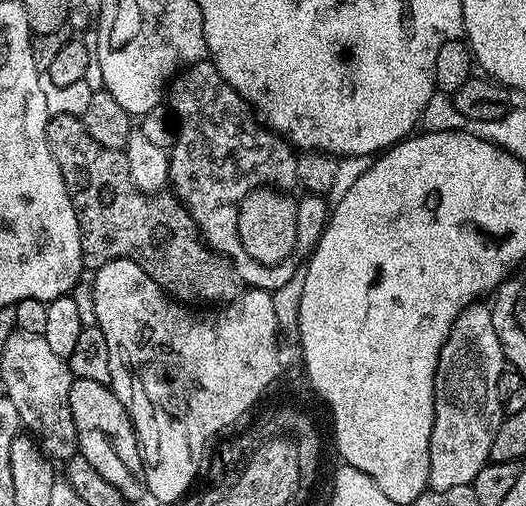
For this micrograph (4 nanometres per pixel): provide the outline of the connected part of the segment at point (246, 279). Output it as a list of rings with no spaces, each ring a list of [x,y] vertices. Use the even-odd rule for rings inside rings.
[[[212,61],[193,63],[190,67],[184,68],[170,82],[167,88],[167,107],[172,118],[173,115],[177,118],[177,131],[175,127],[175,134],[172,136],[171,146],[167,151],[172,194],[176,195],[189,210],[193,220],[197,222],[198,232],[203,236],[209,249],[230,259],[238,280],[246,288],[270,293],[282,289],[283,285],[287,285],[292,278],[297,276],[304,261],[317,247],[319,237],[322,236],[325,223],[329,219],[330,204],[324,196],[317,193],[304,194],[304,198],[298,200],[296,242],[290,255],[279,262],[277,266],[264,265],[253,259],[242,247],[238,235],[238,213],[245,196],[257,188],[291,189],[289,187],[296,188],[298,186],[298,152],[286,139],[282,139],[277,132],[265,126],[246,99],[230,83],[223,81],[219,69]]]

